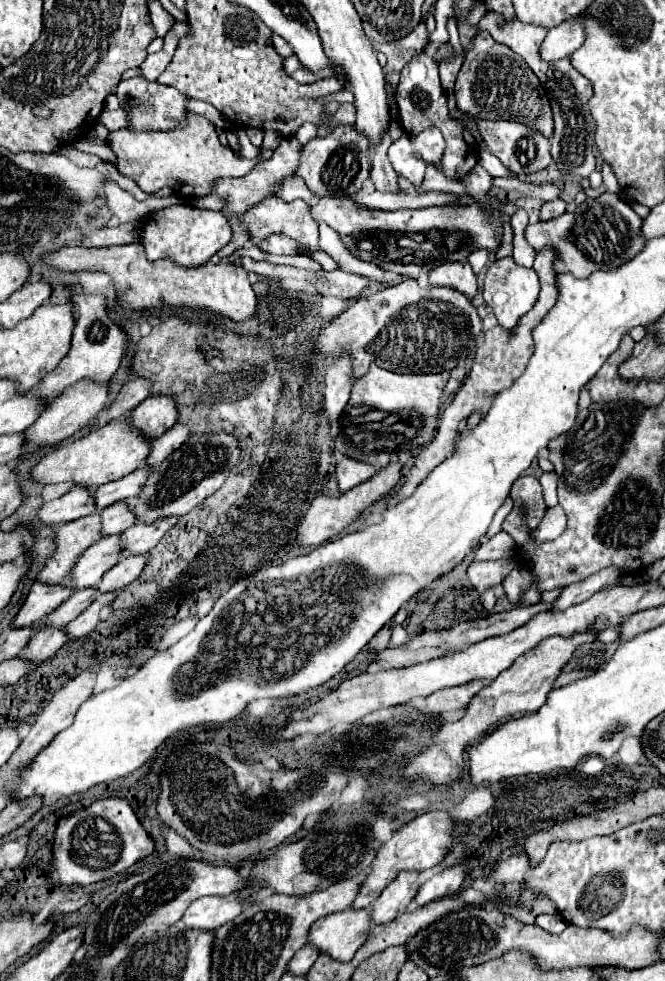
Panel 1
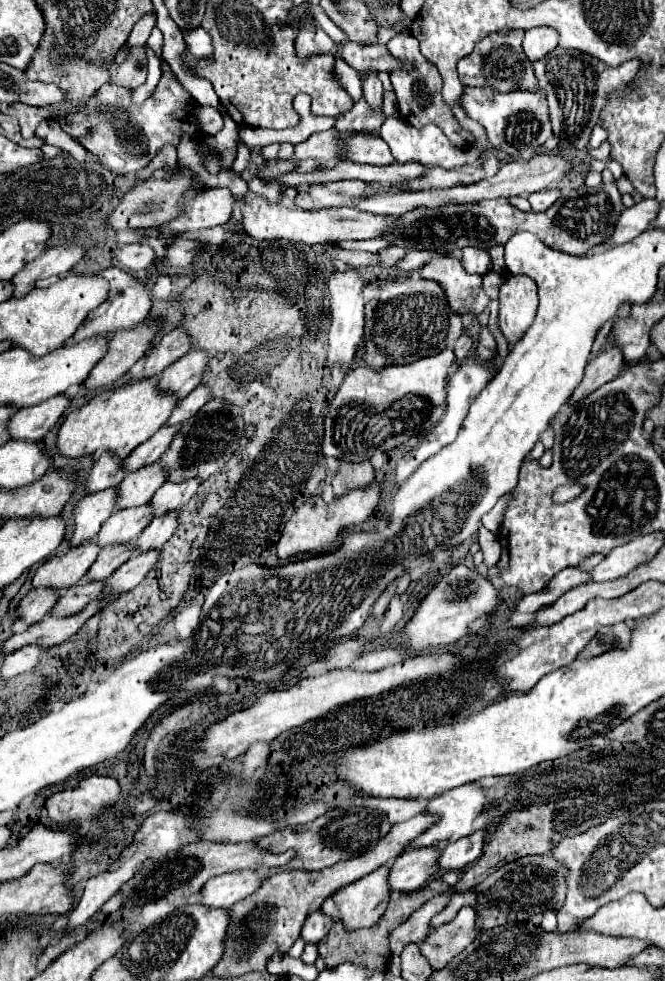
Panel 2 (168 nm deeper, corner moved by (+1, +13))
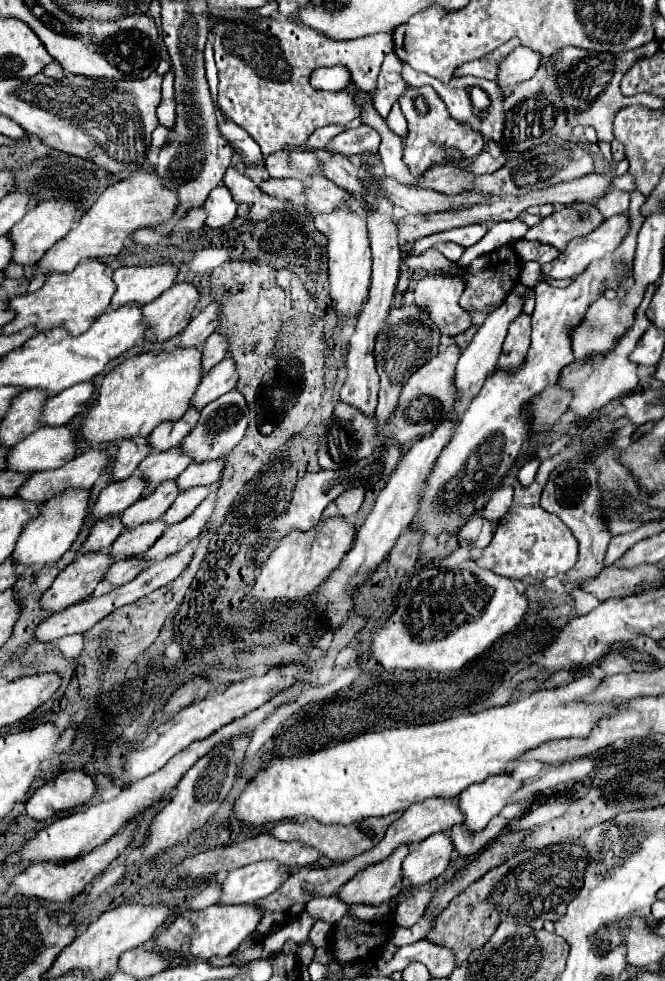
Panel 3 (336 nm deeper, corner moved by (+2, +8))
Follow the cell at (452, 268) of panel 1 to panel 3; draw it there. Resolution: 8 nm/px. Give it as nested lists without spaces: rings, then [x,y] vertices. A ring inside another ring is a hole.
[[[428,274],[418,280],[414,290],[414,304],[428,312],[438,326],[440,336],[456,336],[470,328],[470,314],[466,314],[458,298],[462,296],[462,280]]]

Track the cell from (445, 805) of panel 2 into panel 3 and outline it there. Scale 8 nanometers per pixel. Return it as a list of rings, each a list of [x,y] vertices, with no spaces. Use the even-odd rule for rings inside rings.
[[[496,774],[486,778],[482,784],[472,784],[458,796],[460,810],[466,814],[464,826],[470,832],[482,830],[500,810],[508,804],[508,800],[522,788],[522,782],[514,780],[512,774]]]

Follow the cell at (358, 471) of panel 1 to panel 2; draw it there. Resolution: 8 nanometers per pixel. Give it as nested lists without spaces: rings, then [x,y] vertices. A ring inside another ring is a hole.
[[[341,461],[341,467],[337,471],[337,475],[333,477],[333,491],[335,497],[345,495],[347,491],[355,489],[355,487],[365,487],[375,479],[375,471],[371,461],[363,461],[363,463],[347,463]]]

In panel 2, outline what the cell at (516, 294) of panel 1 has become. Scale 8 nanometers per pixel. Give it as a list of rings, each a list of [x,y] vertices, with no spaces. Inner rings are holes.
[[[505,273],[499,285],[499,329],[509,341],[517,343],[533,323],[537,311],[537,287],[529,275]]]

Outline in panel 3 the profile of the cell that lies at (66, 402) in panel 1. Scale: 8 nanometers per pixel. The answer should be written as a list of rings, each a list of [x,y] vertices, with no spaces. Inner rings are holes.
[[[180,282],[162,292],[156,300],[142,306],[146,326],[148,326],[148,340],[162,342],[176,336],[186,324],[192,320],[192,310],[200,300],[200,292],[194,284]]]

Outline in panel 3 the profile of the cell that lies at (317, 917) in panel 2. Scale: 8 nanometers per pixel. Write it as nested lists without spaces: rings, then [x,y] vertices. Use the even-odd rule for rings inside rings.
[[[332,894],[332,896],[328,896],[328,898],[312,898],[312,900],[306,904],[306,910],[308,910],[308,914],[316,916],[318,920],[336,924],[336,922],[350,910],[350,904],[344,904],[344,902],[338,898],[338,894]]]

